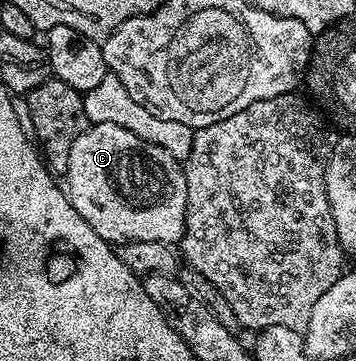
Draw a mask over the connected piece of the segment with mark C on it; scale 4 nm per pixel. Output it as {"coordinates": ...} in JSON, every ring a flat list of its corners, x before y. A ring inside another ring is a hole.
{"coordinates":[[91,124,72,142,64,188,76,214,111,245,160,242,174,246,186,229,188,182,183,161,172,158,164,146,136,138,124,126]]}

